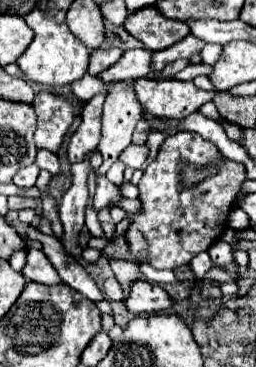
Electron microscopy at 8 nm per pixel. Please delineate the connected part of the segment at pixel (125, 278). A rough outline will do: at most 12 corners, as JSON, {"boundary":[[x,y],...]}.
{"boundary":[[110,258],[116,280],[128,296],[130,284],[142,278],[134,262]]}

